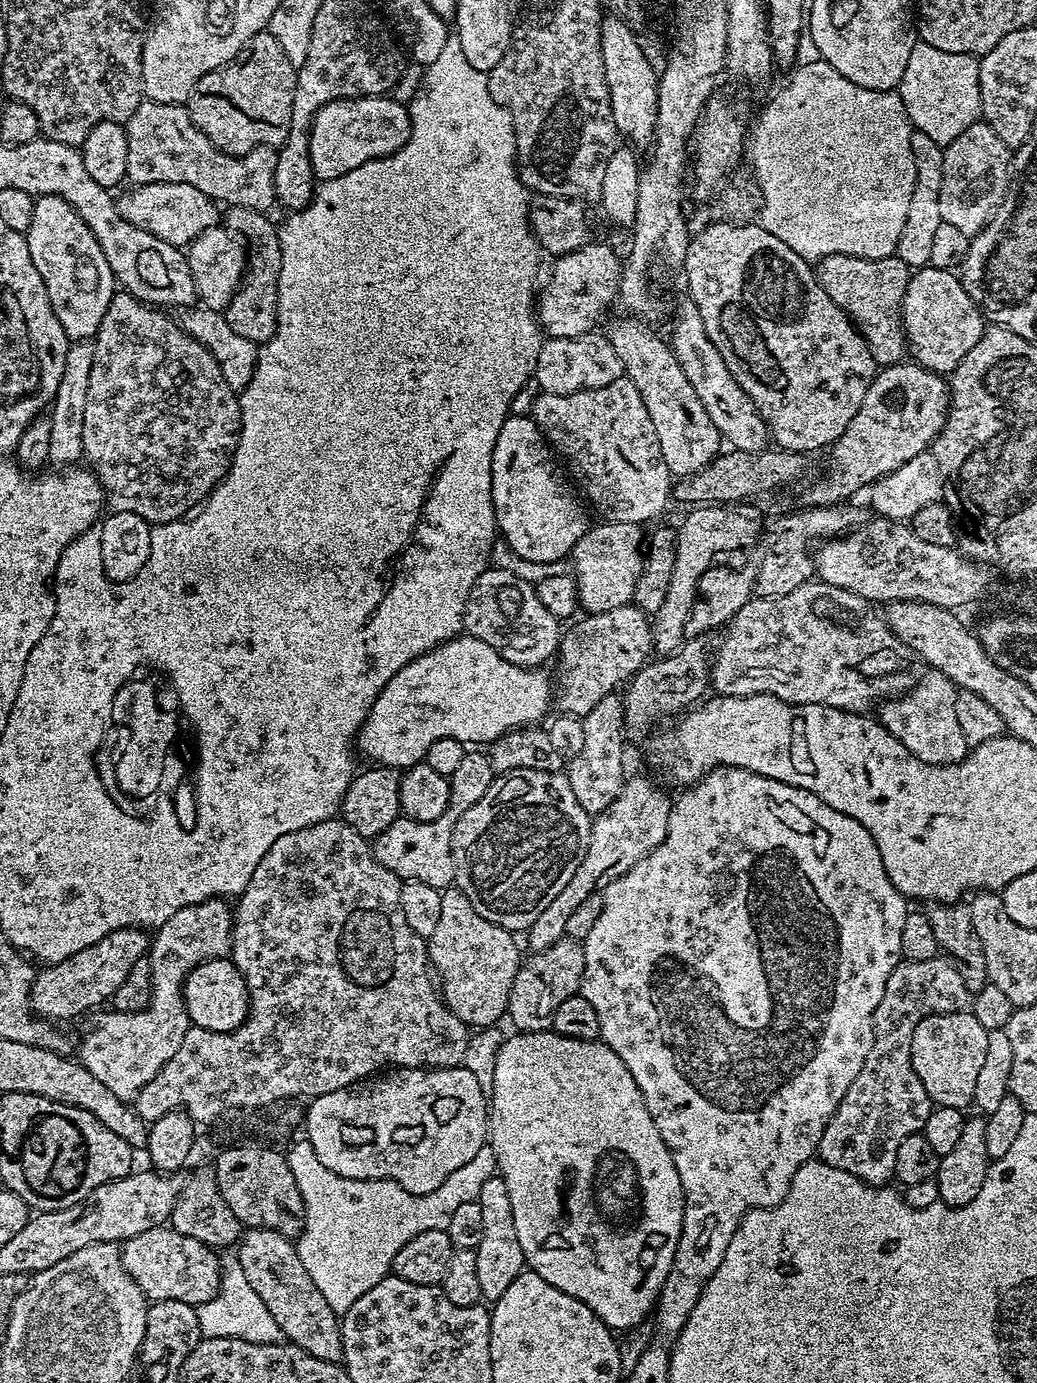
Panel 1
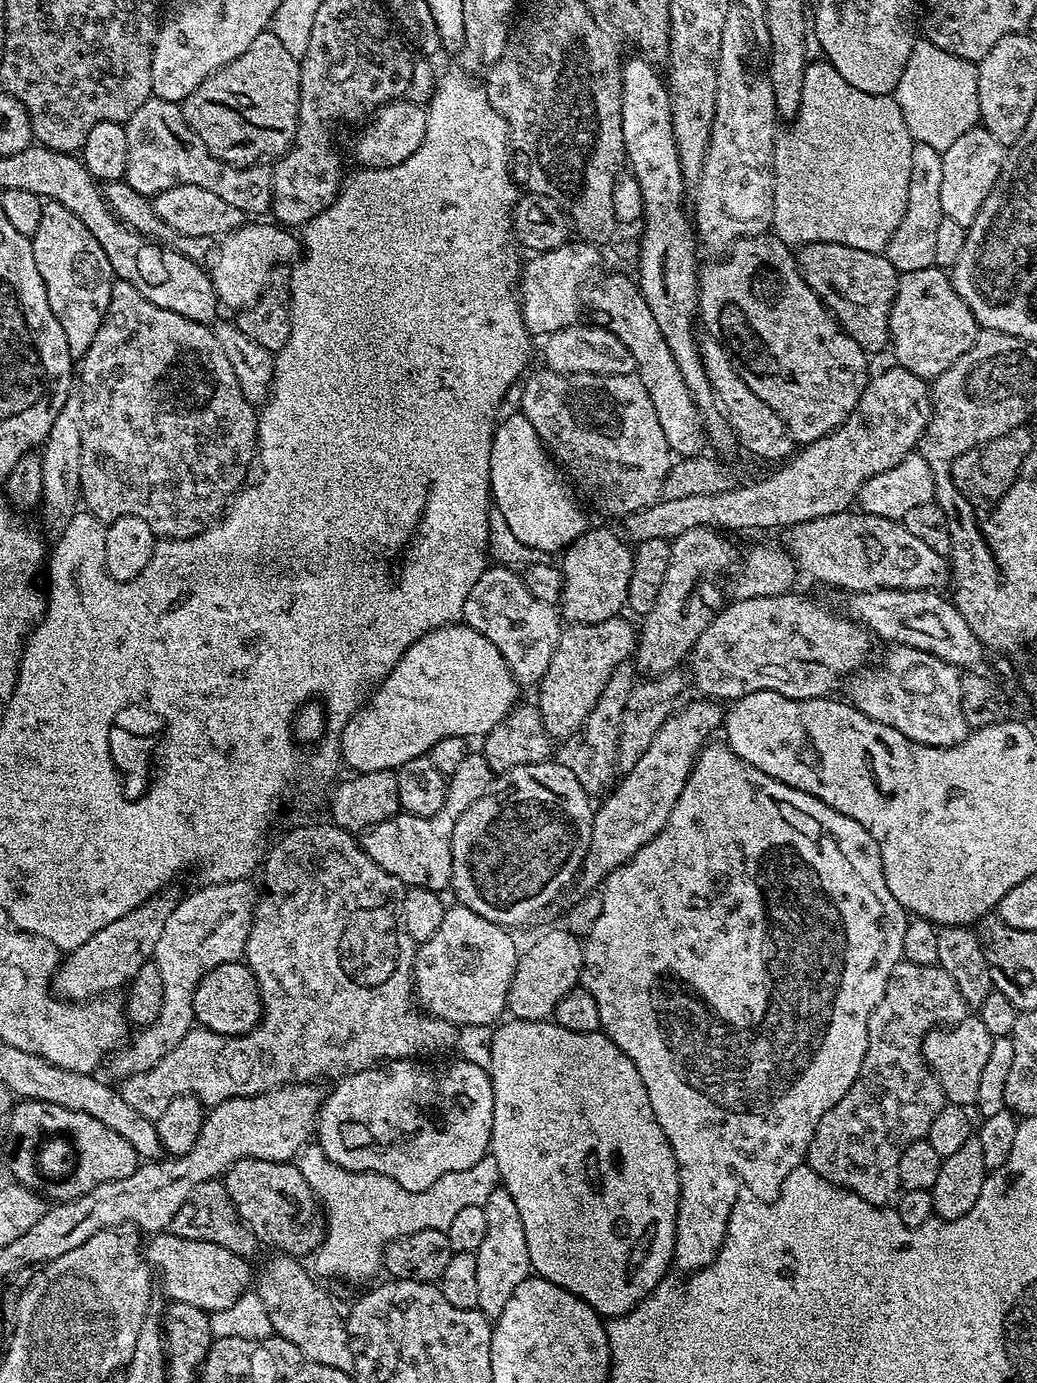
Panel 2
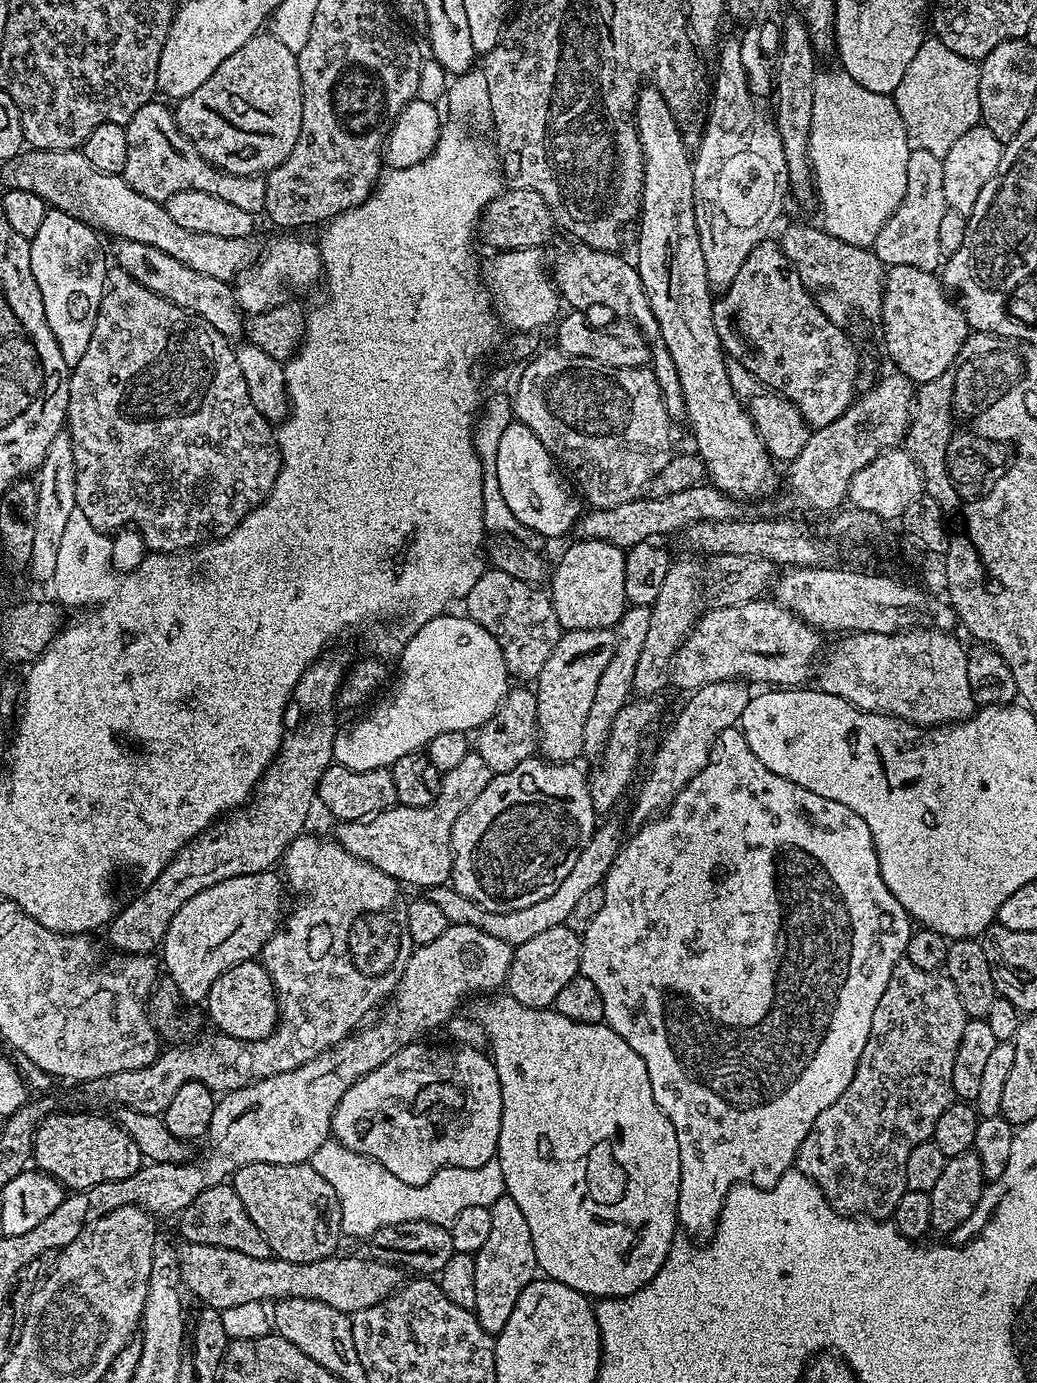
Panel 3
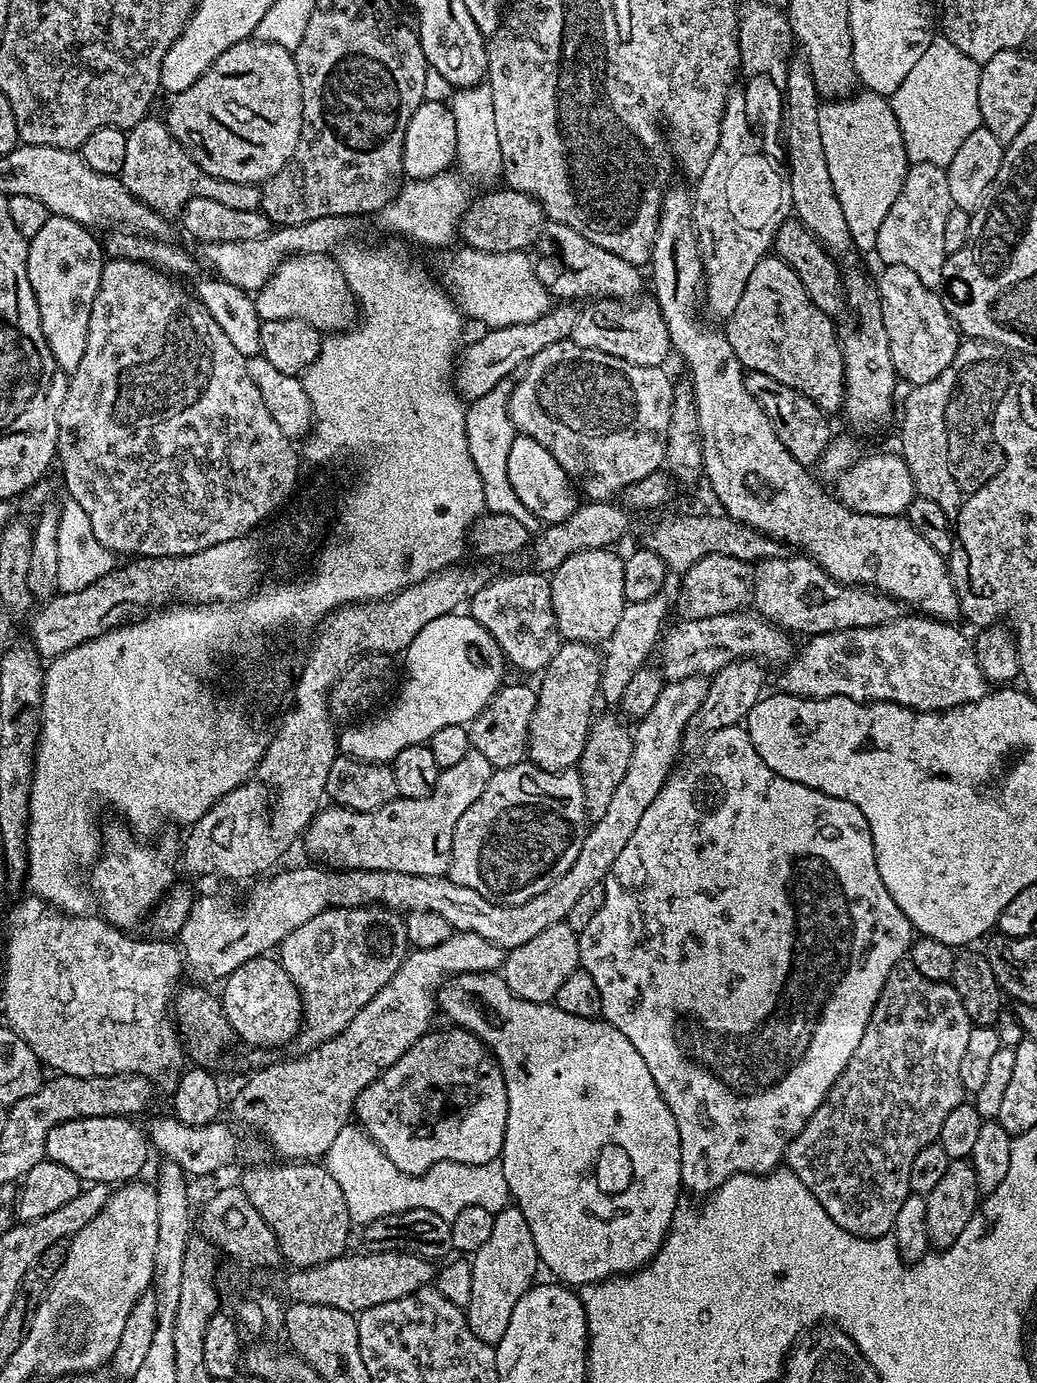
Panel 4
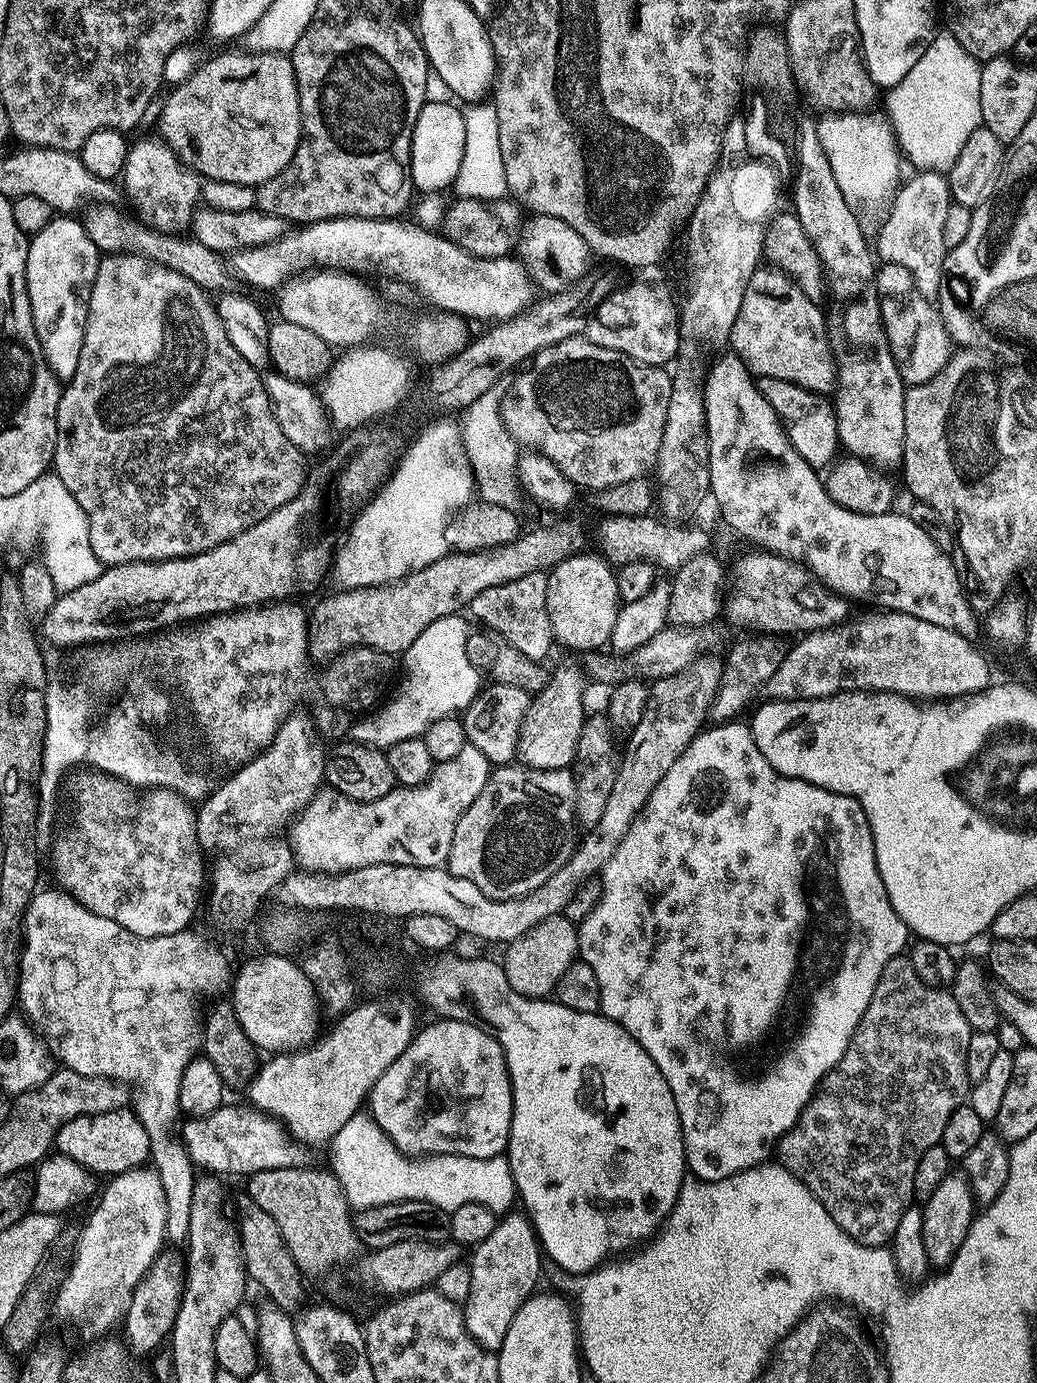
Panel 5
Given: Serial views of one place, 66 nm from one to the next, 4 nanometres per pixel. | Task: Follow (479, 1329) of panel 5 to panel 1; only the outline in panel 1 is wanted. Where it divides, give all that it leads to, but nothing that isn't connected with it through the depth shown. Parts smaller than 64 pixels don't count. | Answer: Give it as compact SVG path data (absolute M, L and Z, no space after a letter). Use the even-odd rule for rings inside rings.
M494 1175L483 1184L478 1203L482 1206L482 1242L474 1249L478 1262L478 1286L481 1297L494 1302L502 1298L502 1293L520 1272L525 1271L526 1265L522 1242L518 1242L518 1233L514 1231L514 1206L510 1206L510 1194L506 1194L503 1176Z

